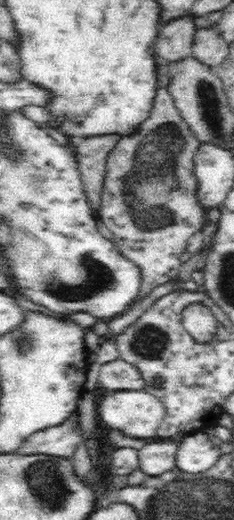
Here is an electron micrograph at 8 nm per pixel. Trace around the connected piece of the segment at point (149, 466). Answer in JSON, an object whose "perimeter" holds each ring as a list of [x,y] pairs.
{"perimeter":[[[153,441],[138,449],[140,471],[147,476],[158,476],[176,468],[176,453],[180,441]]]}

